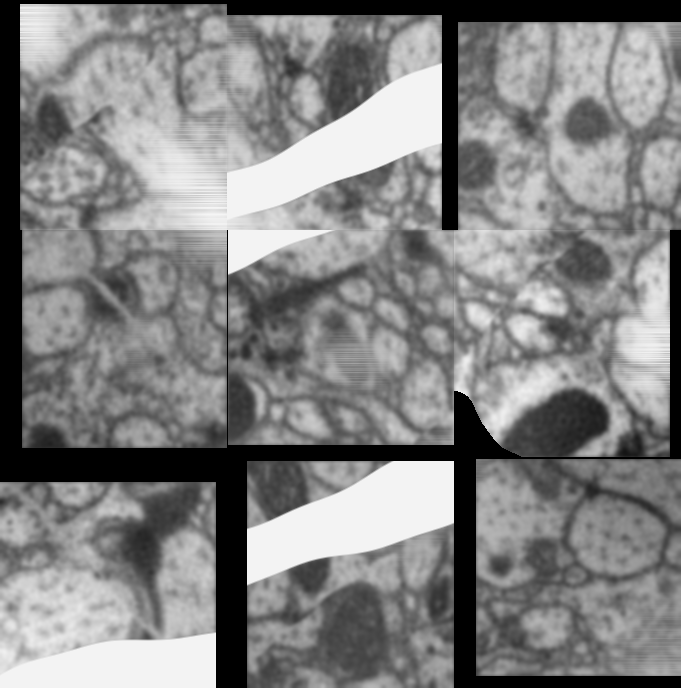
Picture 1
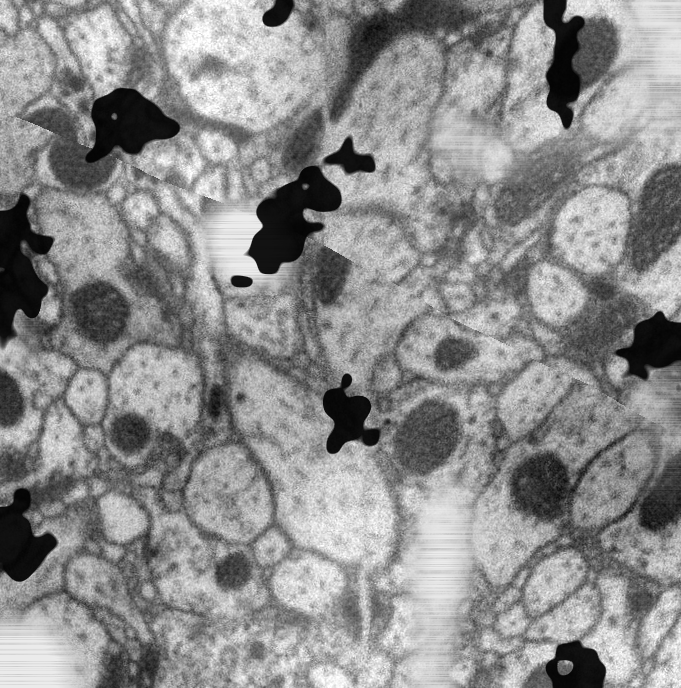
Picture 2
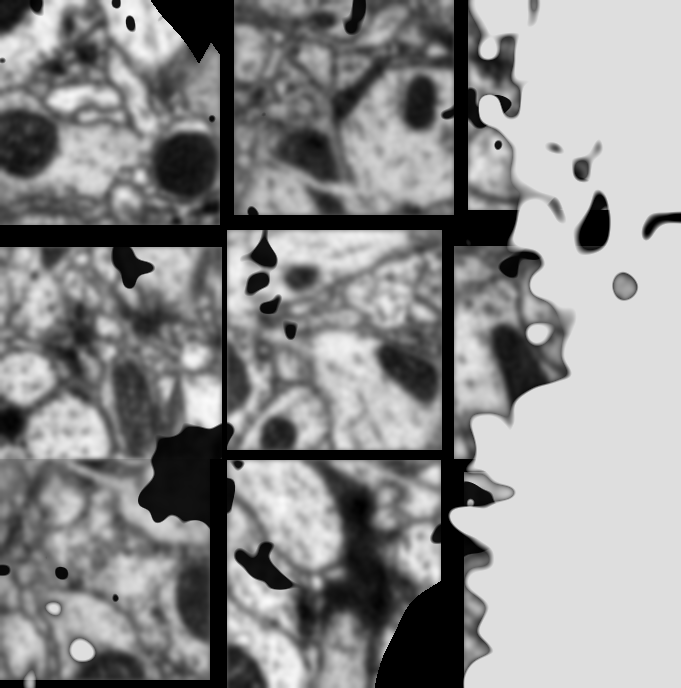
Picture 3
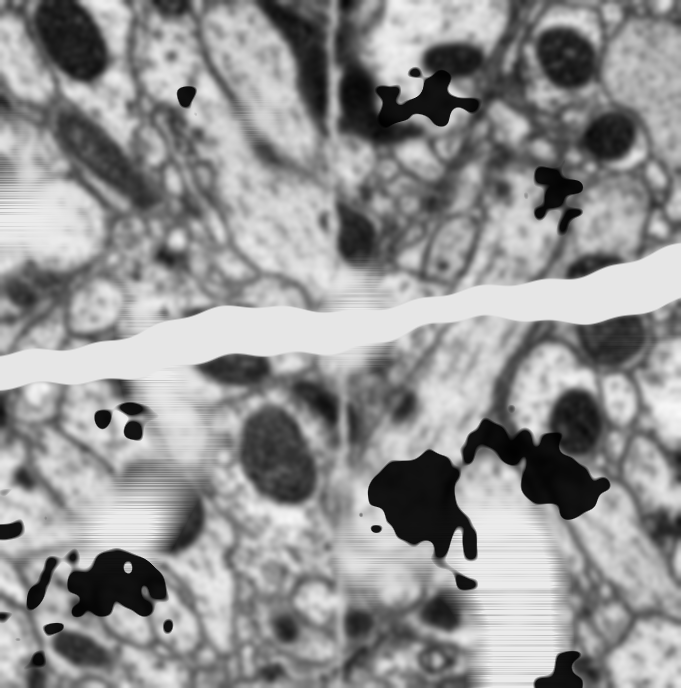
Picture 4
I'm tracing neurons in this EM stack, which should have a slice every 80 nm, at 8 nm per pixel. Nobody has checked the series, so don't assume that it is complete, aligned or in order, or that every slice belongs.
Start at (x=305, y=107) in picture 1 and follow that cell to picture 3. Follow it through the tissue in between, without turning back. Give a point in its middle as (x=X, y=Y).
(x=192, y=357)

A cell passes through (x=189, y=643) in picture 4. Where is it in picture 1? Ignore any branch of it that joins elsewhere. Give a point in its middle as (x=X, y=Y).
(x=664, y=157)

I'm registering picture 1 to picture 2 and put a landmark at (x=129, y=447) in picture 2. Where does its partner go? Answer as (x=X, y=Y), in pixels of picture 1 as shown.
(x=509, y=573)

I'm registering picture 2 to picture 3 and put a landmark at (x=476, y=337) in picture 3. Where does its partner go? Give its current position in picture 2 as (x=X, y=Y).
(x=667, y=541)

